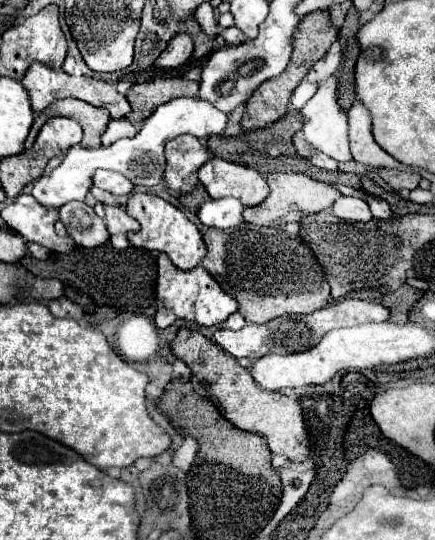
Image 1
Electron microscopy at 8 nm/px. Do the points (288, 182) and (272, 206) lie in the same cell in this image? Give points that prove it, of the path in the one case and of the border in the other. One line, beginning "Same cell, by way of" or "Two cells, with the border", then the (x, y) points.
Same cell, by way of (287, 198)

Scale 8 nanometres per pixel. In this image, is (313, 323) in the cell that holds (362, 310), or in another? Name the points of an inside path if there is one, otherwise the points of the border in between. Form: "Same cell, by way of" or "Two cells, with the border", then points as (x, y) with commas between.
Same cell, by way of (338, 308)

